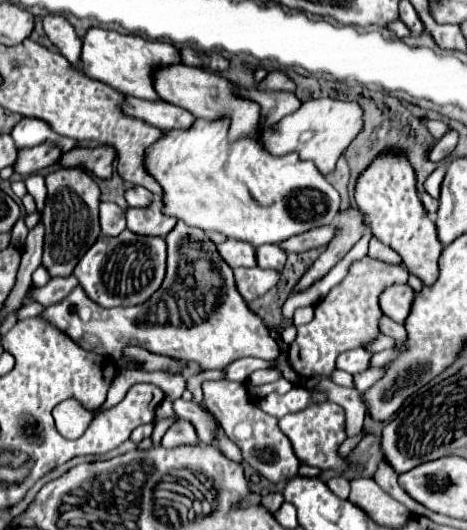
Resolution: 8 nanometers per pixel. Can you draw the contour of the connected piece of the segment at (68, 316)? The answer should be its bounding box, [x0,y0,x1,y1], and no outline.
[41,221,281,369]

